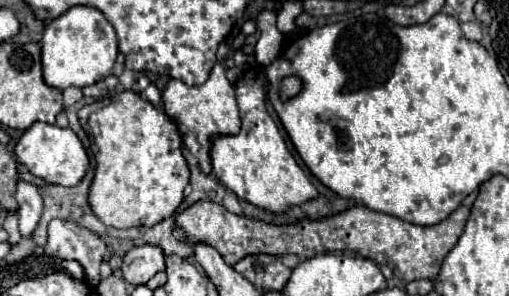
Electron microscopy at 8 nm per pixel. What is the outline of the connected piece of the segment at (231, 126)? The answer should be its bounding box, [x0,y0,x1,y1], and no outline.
[163,63,241,175]

